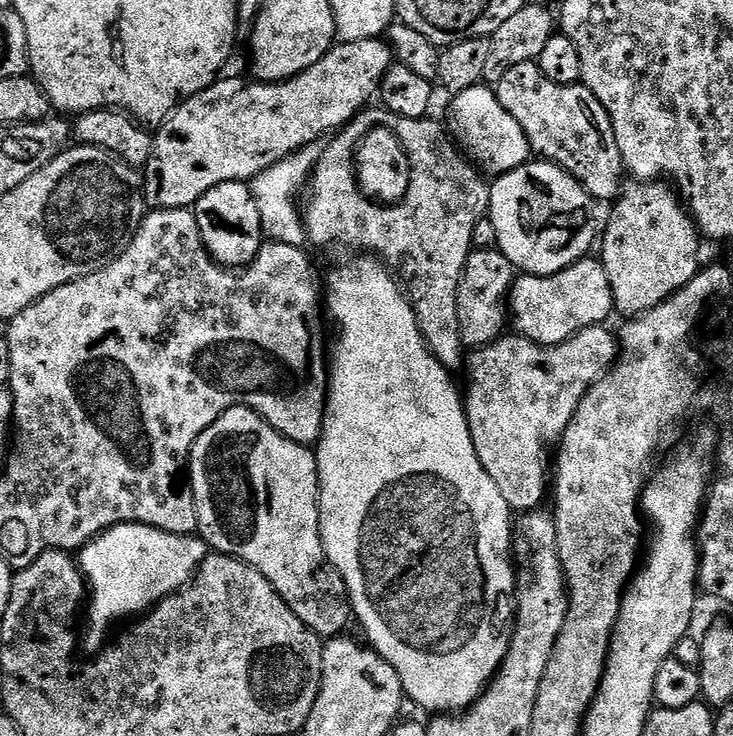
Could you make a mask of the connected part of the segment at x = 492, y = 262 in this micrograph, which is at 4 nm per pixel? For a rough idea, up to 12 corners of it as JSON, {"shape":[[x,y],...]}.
{"shape":[[473,251],[462,285],[465,345],[496,343],[510,324],[518,270]]}

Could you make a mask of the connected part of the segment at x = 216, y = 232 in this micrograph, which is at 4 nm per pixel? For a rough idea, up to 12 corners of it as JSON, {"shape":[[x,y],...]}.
{"shape":[[247,183],[214,186],[194,206],[212,259],[229,270],[266,243]]}

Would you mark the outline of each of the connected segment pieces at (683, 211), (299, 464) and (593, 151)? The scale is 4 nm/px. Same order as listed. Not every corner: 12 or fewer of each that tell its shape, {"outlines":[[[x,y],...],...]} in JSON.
{"outlines":[[[664,182],[615,205],[602,263],[619,311],[699,274],[702,233]],[[254,408],[196,439],[213,553],[258,571],[321,638],[353,619],[320,531],[311,447]],[[536,62],[498,87],[533,141],[595,200],[615,201],[626,169],[606,106]]]}

